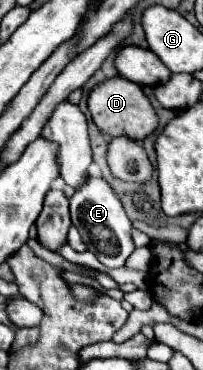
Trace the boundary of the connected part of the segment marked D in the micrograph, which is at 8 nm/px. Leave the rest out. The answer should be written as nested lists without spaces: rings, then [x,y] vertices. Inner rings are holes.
[[[112,77],[108,81],[98,83],[88,95],[88,109],[92,113],[96,127],[108,137],[128,135],[130,139],[142,141],[146,135],[150,135],[158,127],[156,111],[150,105],[148,97],[142,93],[140,85],[136,85],[124,77]]]

